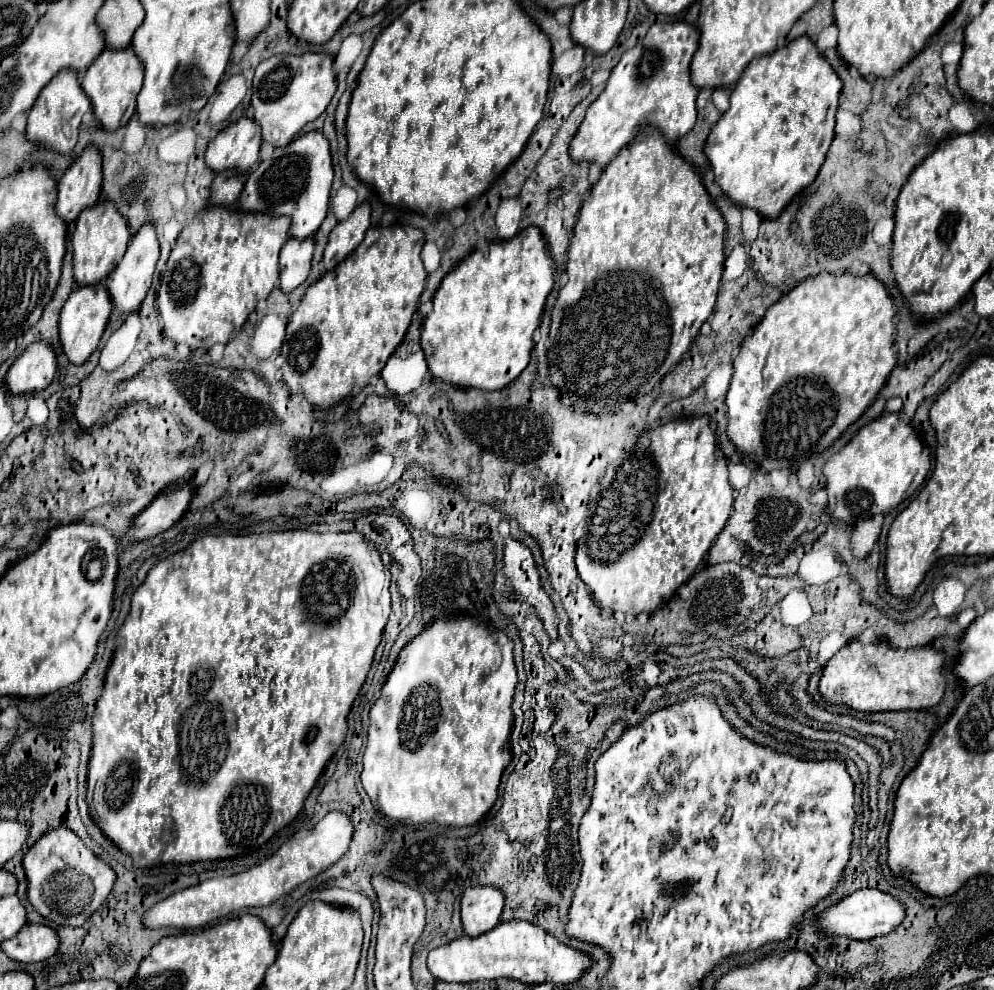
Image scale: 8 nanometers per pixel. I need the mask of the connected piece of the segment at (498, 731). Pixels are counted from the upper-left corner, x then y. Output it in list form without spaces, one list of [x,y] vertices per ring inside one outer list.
[[[453,618],[453,620],[435,620],[425,628],[419,636],[415,636],[399,654],[379,700],[373,704],[369,712],[369,732],[367,732],[367,748],[363,756],[363,772],[361,772],[361,782],[365,792],[369,794],[373,806],[383,812],[385,816],[401,822],[411,822],[411,824],[425,824],[425,822],[435,822],[441,826],[449,828],[461,828],[479,822],[489,808],[497,800],[497,788],[503,770],[511,762],[511,748],[509,748],[509,736],[511,736],[511,726],[513,726],[513,712],[511,712],[511,702],[513,702],[513,692],[517,686],[517,670],[513,662],[513,642],[507,638],[505,632],[491,630],[483,622],[475,618]]]

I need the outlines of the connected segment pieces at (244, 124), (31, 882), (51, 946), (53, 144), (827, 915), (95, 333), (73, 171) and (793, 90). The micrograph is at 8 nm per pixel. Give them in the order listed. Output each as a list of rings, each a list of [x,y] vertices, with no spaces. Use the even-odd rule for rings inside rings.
[[[241,118],[219,132],[205,152],[205,162],[213,172],[237,170],[245,174],[259,160],[261,130],[255,120]]]
[[[67,826],[51,828],[45,832],[23,856],[23,870],[27,874],[27,898],[33,904],[33,908],[49,918],[53,916],[53,924],[57,926],[81,926],[85,920],[103,904],[103,900],[109,896],[113,890],[115,882],[115,872],[101,860],[97,858]]]
[[[25,924],[13,938],[3,940],[3,952],[17,962],[43,962],[57,952],[57,932],[45,924]]]
[[[61,72],[61,76],[55,76],[39,94],[35,106],[29,110],[29,120],[27,120],[27,138],[33,144],[39,144],[47,150],[59,152],[59,154],[71,154],[75,148],[75,132],[69,134],[66,126],[75,128],[77,120],[81,122],[81,116],[91,108],[89,98],[79,86],[79,78],[73,76],[73,72]]]
[[[863,888],[863,890],[857,890],[845,896],[837,904],[825,908],[823,912],[819,912],[817,914],[817,934],[821,938],[847,936],[853,940],[869,940],[869,938],[877,938],[877,936],[885,936],[893,932],[901,924],[903,918],[905,918],[905,910],[897,898],[881,890]]]
[[[95,284],[95,286],[83,286],[71,292],[71,296],[67,298],[61,316],[59,316],[59,340],[61,340],[61,348],[65,352],[65,356],[71,360],[71,364],[85,364],[89,360],[89,356],[93,354],[93,350],[99,344],[99,338],[107,326],[109,314],[113,310],[109,292],[103,284]]]
[[[89,146],[59,180],[55,212],[69,224],[79,218],[85,208],[97,204],[101,194],[101,154]]]
[[[807,36],[789,42],[773,54],[753,58],[731,92],[729,110],[719,118],[705,142],[705,156],[723,194],[743,208],[753,208],[763,218],[777,218],[791,198],[815,180],[825,162],[825,154],[833,140],[841,86],[831,64]]]

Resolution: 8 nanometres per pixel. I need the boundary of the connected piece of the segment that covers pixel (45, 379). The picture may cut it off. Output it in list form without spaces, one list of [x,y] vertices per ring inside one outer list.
[[[45,344],[27,346],[9,368],[5,376],[5,386],[15,396],[45,390],[55,376],[55,368],[57,362],[51,348],[45,348]]]

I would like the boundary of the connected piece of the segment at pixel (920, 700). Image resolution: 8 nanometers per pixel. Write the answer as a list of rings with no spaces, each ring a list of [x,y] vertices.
[[[855,640],[825,664],[817,690],[829,704],[849,706],[859,712],[929,708],[939,704],[945,692],[945,678],[941,674],[943,658],[945,654],[931,646],[901,650],[885,642],[861,644]]]

